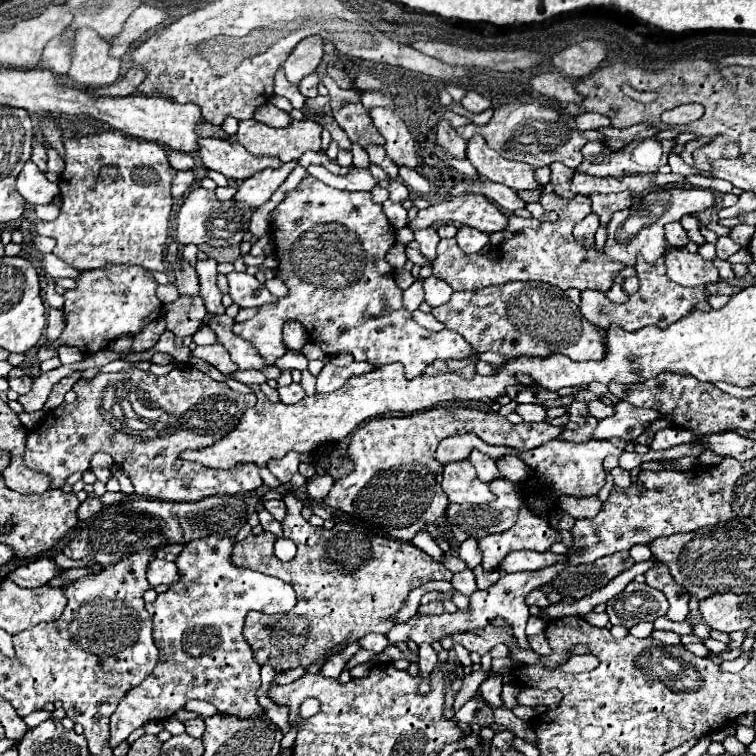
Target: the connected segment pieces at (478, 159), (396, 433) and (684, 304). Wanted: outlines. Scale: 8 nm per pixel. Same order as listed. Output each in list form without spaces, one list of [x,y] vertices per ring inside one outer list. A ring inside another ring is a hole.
[[[474,136],[474,138],[468,140],[466,158],[476,168],[476,172],[490,182],[504,184],[504,186],[508,186],[516,192],[540,188],[540,184],[534,178],[532,166],[526,166],[524,162],[514,162],[514,160],[502,158],[480,136]]]
[[[464,406],[434,408],[408,418],[376,418],[352,432],[346,458],[354,464],[354,470],[344,478],[334,480],[322,502],[372,526],[380,526],[382,532],[400,542],[412,542],[418,532],[426,532],[428,524],[436,524],[442,530],[444,540],[450,540],[446,524],[446,508],[450,502],[442,490],[442,464],[434,460],[434,452],[444,438],[456,432],[474,432],[486,444],[524,452],[558,438],[564,430],[564,426],[552,426],[548,422],[510,424],[496,412]]]
[[[644,258],[636,260],[636,270],[640,272],[640,292],[632,294],[632,298],[626,304],[612,304],[606,294],[596,292],[596,290],[584,290],[580,292],[582,304],[580,304],[580,312],[582,316],[594,324],[598,330],[606,330],[608,324],[616,324],[624,330],[638,330],[644,328],[648,324],[654,324],[658,328],[668,328],[670,324],[678,322],[682,316],[686,316],[688,312],[694,310],[694,306],[706,298],[706,288],[698,286],[698,288],[684,288],[674,284],[668,276],[666,276],[666,268],[664,268],[664,258],[656,260],[654,264],[644,262]]]

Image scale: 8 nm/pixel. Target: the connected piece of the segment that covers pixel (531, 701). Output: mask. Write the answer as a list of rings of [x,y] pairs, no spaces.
[[[522,688],[518,694],[518,704],[536,708],[536,706],[554,706],[562,700],[560,690],[538,690],[538,688]]]

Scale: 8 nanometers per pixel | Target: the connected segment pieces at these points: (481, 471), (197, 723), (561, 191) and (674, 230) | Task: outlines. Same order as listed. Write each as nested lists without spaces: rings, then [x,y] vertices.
[[[474,450],[472,454],[470,454],[470,458],[468,458],[470,462],[472,462],[472,466],[476,468],[476,472],[478,472],[478,478],[482,480],[482,482],[492,482],[494,478],[498,478],[500,474],[498,474],[498,466],[496,466],[496,460],[494,458],[490,458],[490,456],[486,456],[486,454],[482,454],[482,452],[478,452],[478,450]]]
[[[194,718],[194,720],[186,720],[184,722],[186,726],[186,732],[192,736],[192,738],[200,738],[202,732],[204,732],[204,720],[202,718]]]
[[[554,162],[550,164],[550,170],[552,170],[552,178],[550,178],[550,184],[554,186],[554,192],[562,198],[574,198],[576,194],[570,190],[570,182],[572,182],[572,176],[574,176],[574,170],[564,166],[562,162]]]
[[[672,222],[666,226],[666,240],[668,240],[668,246],[672,248],[684,248],[690,242],[680,222]]]

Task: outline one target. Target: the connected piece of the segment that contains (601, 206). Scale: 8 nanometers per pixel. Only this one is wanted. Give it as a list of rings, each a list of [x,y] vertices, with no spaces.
[[[626,190],[626,192],[620,192],[620,194],[590,194],[588,196],[592,200],[592,212],[602,216],[606,212],[606,222],[612,218],[612,214],[616,210],[624,210],[628,206],[634,204],[636,196]]]

